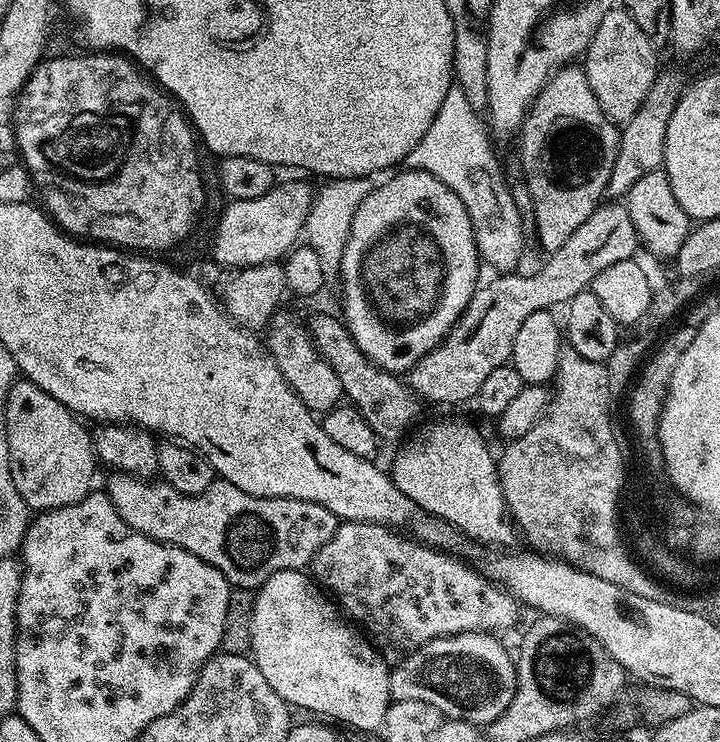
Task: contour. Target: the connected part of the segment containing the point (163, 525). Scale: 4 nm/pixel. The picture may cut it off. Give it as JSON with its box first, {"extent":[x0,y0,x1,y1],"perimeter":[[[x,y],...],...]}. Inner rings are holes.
{"extent":[106,472,337,590],"perimeter":[[[124,472],[109,476],[112,477],[106,485],[108,497],[114,510],[118,510],[118,518],[122,518],[126,526],[138,530],[138,534],[146,534],[151,540],[190,550],[190,554],[217,568],[228,579],[229,585],[237,588],[256,590],[276,572],[291,568],[307,569],[325,540],[336,533],[337,518],[326,510],[326,506],[281,496],[246,494],[246,490],[238,490],[238,486],[229,480],[213,479],[212,485],[202,494],[187,496],[160,478],[144,479],[127,476]]]}

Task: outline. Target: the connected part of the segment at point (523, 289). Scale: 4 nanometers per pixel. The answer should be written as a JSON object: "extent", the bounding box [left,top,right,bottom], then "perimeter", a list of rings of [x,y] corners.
{"extent":[406,203,638,404],"perimeter":[[[601,203],[594,214],[590,214],[574,234],[570,234],[569,240],[543,261],[538,274],[529,277],[500,274],[481,283],[443,342],[427,352],[406,373],[408,387],[421,401],[429,400],[432,404],[475,401],[478,390],[482,390],[482,381],[492,371],[498,370],[498,366],[511,361],[514,337],[530,314],[555,309],[555,304],[567,305],[574,294],[591,289],[594,278],[598,278],[606,266],[633,259],[637,255],[636,248],[638,241],[627,203]]]}

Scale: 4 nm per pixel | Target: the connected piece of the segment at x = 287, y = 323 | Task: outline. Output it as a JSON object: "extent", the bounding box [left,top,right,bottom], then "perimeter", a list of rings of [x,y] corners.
{"extent":[267,311,345,414],"perimeter":[[[277,311],[267,329],[268,350],[272,353],[282,378],[286,378],[286,382],[292,387],[296,397],[314,414],[328,412],[345,399],[342,382],[338,382],[338,374],[330,370],[330,362],[326,362],[326,358],[322,358],[322,354],[316,349],[316,344],[309,336],[308,329],[302,320],[300,324],[298,317],[284,311]]]}

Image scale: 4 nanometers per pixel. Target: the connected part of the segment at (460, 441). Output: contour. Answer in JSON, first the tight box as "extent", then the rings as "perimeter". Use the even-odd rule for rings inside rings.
{"extent":[390,420,518,546],"perimeter":[[[436,420],[433,424],[425,426],[421,432],[413,431],[411,435],[407,437],[399,445],[400,453],[396,456],[396,461],[393,462],[392,468],[390,467],[390,475],[392,481],[398,486],[398,490],[402,490],[402,494],[406,494],[406,498],[410,498],[419,506],[424,512],[429,512],[431,516],[437,516],[440,520],[445,520],[448,524],[453,524],[457,532],[463,534],[465,537],[468,536],[472,540],[477,540],[480,544],[504,544],[500,546],[512,546],[515,540],[518,540],[518,529],[512,522],[511,516],[508,514],[508,509],[504,507],[504,495],[502,494],[502,486],[500,485],[500,470],[498,467],[497,457],[492,456],[492,452],[488,449],[486,441],[480,437],[480,432],[472,424],[467,424],[464,420]]]}

